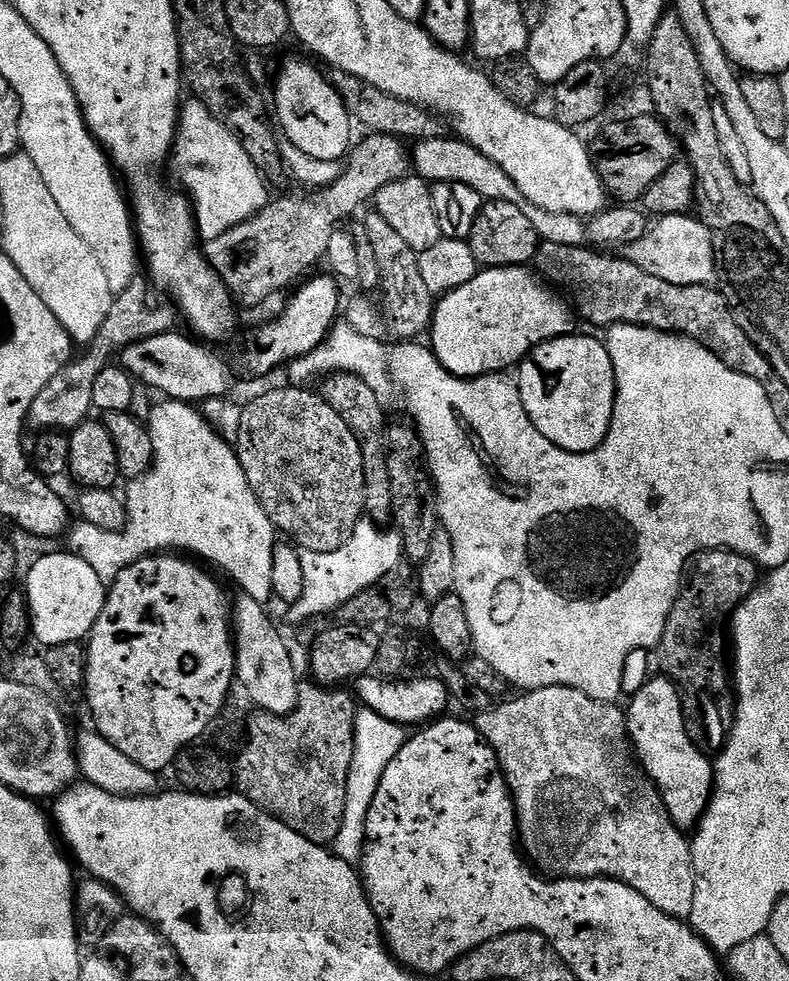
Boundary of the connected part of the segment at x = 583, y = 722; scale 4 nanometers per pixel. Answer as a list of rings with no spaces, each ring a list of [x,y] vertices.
[[[566,686],[533,688],[514,696],[479,713],[474,723],[494,750],[512,791],[518,844],[528,863],[548,878],[589,880],[603,876],[620,880],[638,890],[638,894],[658,906],[658,910],[677,918],[691,917],[694,906],[692,845],[670,818],[660,791],[634,755],[625,709],[619,703],[595,700],[582,694],[582,690]]]

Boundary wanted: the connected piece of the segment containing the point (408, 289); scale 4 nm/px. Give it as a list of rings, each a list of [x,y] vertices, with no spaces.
[[[369,215],[366,220],[366,234],[370,234],[370,246],[374,246],[374,254],[378,258],[380,271],[380,295],[382,294],[382,310],[374,306],[367,297],[352,301],[344,310],[344,320],[352,329],[363,337],[376,341],[391,343],[410,342],[420,338],[432,327],[432,315],[436,312],[437,301],[434,294],[422,282],[420,257],[414,249],[406,246],[406,242],[392,229],[383,218]]]

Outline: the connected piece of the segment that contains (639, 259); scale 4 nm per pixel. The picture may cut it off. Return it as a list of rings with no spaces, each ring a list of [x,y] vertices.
[[[692,214],[659,217],[646,235],[627,245],[626,259],[646,270],[646,274],[654,274],[654,278],[662,278],[662,282],[678,286],[712,286],[718,280],[718,261],[712,235],[703,220]]]

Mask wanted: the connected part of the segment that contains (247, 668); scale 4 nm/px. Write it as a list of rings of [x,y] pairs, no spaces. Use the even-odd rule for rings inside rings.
[[[243,594],[230,608],[234,629],[234,647],[236,650],[236,680],[244,687],[244,692],[256,703],[261,712],[275,716],[285,716],[294,710],[298,702],[298,690],[301,681],[296,680],[296,668],[292,665],[292,656],[288,653],[288,644],[280,637],[274,621],[268,617],[268,608],[254,602],[254,598]]]

